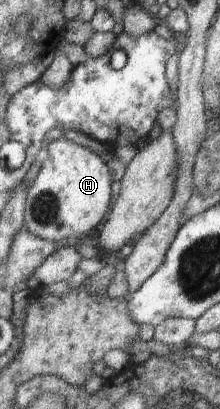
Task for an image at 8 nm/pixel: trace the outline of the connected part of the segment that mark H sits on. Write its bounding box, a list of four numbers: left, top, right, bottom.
[25,137,116,242]

